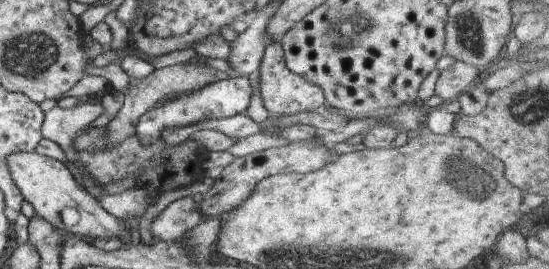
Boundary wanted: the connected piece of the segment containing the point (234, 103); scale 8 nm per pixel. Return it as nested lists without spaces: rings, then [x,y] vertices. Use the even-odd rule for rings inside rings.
[[[234,76],[230,79],[213,82],[193,90],[188,95],[180,95],[180,97],[168,99],[160,107],[142,113],[138,117],[135,133],[144,145],[148,145],[150,141],[160,137],[162,129],[168,129],[168,127],[170,129],[180,129],[180,127],[192,125],[192,123],[196,123],[196,121],[200,121],[204,117],[222,119],[222,117],[230,117],[234,113],[243,113],[248,107],[251,93],[250,81],[248,81],[246,76]]]

